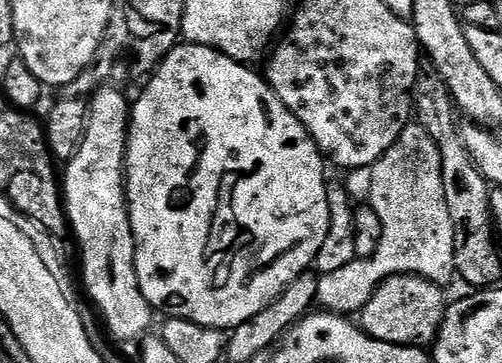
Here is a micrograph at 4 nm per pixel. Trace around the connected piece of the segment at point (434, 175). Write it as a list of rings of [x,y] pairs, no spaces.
[[[407,125],[392,148],[373,166],[349,171],[346,188],[354,200],[368,193],[367,201],[381,220],[380,245],[372,257],[357,257],[343,268],[319,277],[319,309],[343,316],[358,314],[379,285],[394,275],[420,276],[441,288],[455,279],[455,229],[444,199],[440,150],[422,125]]]

